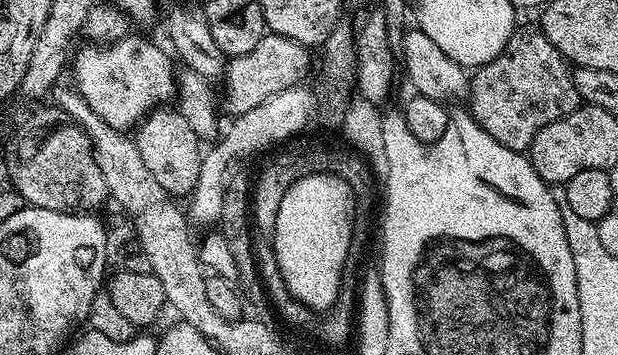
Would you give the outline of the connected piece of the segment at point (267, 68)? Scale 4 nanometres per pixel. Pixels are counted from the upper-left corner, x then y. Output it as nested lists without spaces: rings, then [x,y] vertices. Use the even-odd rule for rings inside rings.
[[[270,32],[264,34],[261,44],[257,44],[253,52],[245,52],[240,58],[231,58],[226,63],[226,69],[221,77],[222,113],[227,116],[244,114],[257,104],[265,104],[269,96],[277,96],[277,92],[285,92],[300,85],[311,66],[311,54],[312,51],[306,46],[297,44],[297,40],[289,40],[285,36]]]

